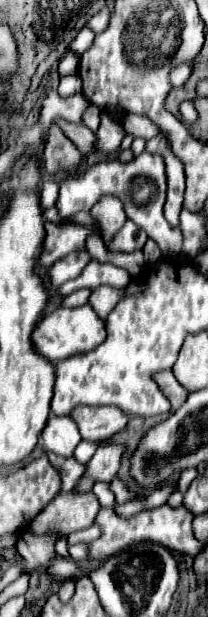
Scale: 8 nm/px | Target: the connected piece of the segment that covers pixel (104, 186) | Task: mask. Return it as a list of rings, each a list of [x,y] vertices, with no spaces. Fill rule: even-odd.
[[[143,151],[137,155],[131,163],[121,163],[121,161],[107,161],[107,163],[97,163],[85,173],[71,173],[59,183],[59,199],[57,199],[57,209],[63,219],[69,219],[69,215],[75,215],[79,211],[89,211],[101,195],[111,193],[121,199],[125,213],[131,221],[135,221],[143,231],[153,239],[163,255],[177,255],[181,251],[183,235],[181,229],[171,229],[169,223],[163,217],[163,205],[165,205],[165,159],[157,153],[147,153]]]

